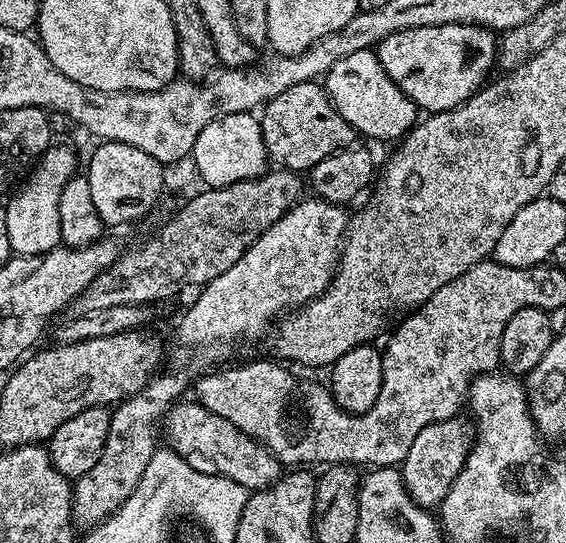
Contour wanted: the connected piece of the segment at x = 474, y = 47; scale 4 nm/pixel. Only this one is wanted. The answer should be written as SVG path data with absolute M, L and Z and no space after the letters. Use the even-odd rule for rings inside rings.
M464 23L443 24L441 27L407 28L395 35L386 35L377 44L375 51L381 60L385 73L390 76L401 91L416 103L418 108L426 112L452 111L461 106L465 100L482 86L485 73L490 63L495 59L495 43L493 47L492 34L480 26L466 26Z

